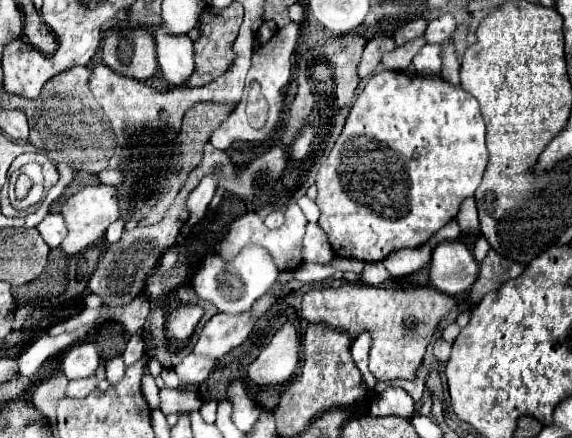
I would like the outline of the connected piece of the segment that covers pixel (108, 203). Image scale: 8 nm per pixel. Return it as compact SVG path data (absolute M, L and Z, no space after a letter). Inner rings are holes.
M83 186L79 192L75 192L71 198L67 198L61 206L61 216L67 226L67 238L61 242L61 250L67 254L77 254L83 248L95 244L99 238L103 238L105 230L111 222L119 218L119 204L117 204L117 192L113 186Z

